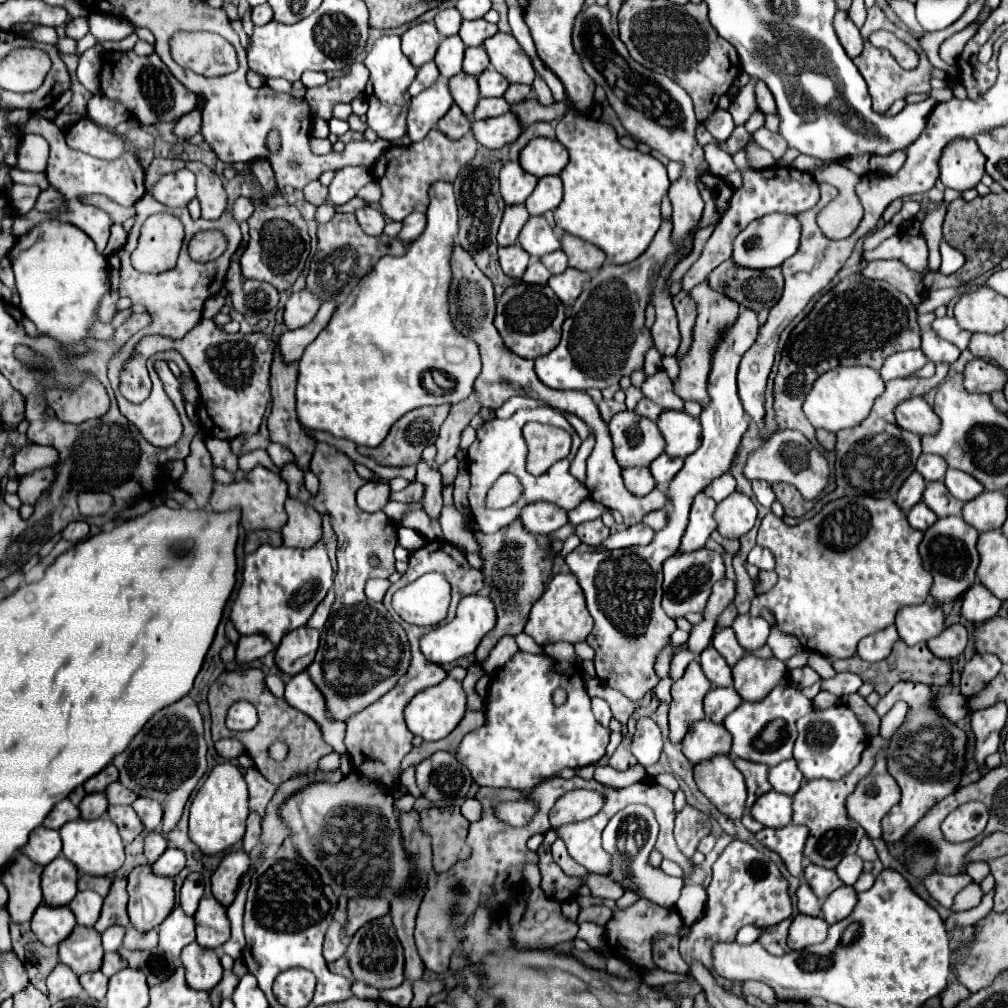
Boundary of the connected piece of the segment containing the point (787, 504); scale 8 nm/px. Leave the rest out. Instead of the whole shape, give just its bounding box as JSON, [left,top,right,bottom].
[772,484,814,516]

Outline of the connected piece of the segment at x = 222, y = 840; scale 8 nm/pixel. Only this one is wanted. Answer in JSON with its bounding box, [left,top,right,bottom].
[190,762,248,854]

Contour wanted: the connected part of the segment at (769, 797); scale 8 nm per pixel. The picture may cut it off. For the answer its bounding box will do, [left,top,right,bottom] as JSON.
[750,790,792,828]

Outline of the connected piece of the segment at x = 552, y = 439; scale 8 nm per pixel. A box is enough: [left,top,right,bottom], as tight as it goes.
[522,422,570,476]

